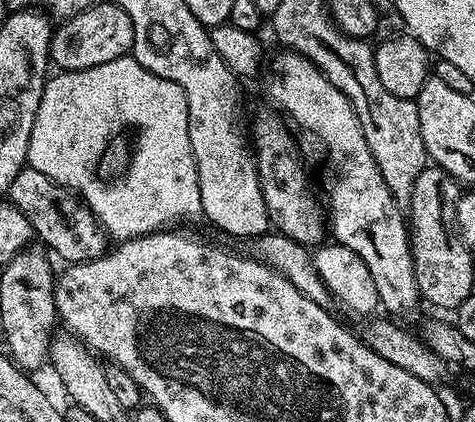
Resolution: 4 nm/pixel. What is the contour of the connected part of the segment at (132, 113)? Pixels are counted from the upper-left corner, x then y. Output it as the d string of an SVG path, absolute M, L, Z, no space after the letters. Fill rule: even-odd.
M122 55L116 61L104 61L92 69L62 71L47 78L44 97L40 97L40 109L36 109L36 121L32 125L32 137L28 141L26 162L36 173L44 173L59 187L83 195L85 206L98 207L94 214L99 224L114 241L137 239L139 235L151 235L154 231L178 225L181 219L190 219L193 215L203 214L200 199L200 177L197 175L196 161L192 145L189 143L188 111L186 93L179 84L172 80L158 77L144 69L134 57ZM122 123L138 123L142 128L142 151L130 167L130 179L126 179L126 191L118 191L115 183L105 183L94 179L94 155L102 151L106 135Z

